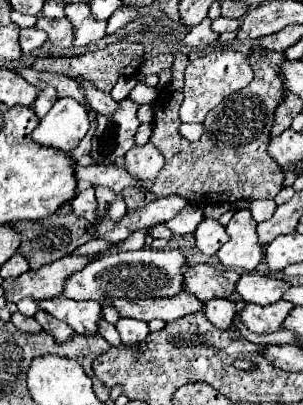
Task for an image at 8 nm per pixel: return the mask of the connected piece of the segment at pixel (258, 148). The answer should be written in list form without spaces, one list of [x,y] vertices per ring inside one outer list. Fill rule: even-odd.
[[[239,43],[237,51],[251,59],[255,79],[229,97],[225,97],[205,117],[205,133],[201,141],[187,141],[179,135],[179,107],[183,101],[183,73],[193,59],[193,51],[175,53],[173,79],[163,87],[155,101],[153,135],[150,141],[164,156],[164,165],[151,191],[157,197],[181,195],[195,207],[237,203],[241,199],[273,199],[283,187],[283,173],[275,159],[267,153],[271,139],[273,111],[283,99],[283,79],[279,79],[279,63],[285,61],[283,53],[263,49],[259,45]]]

